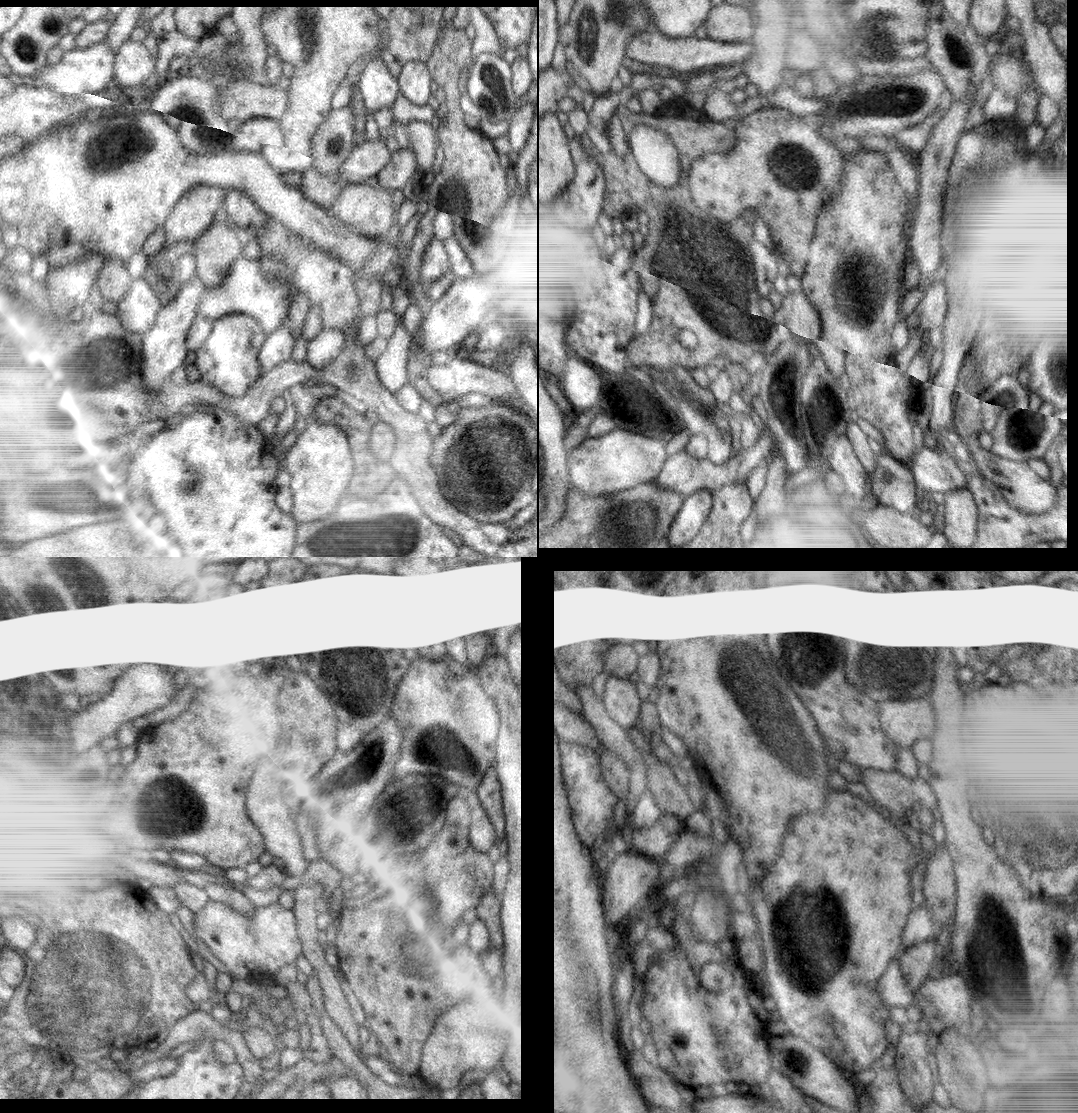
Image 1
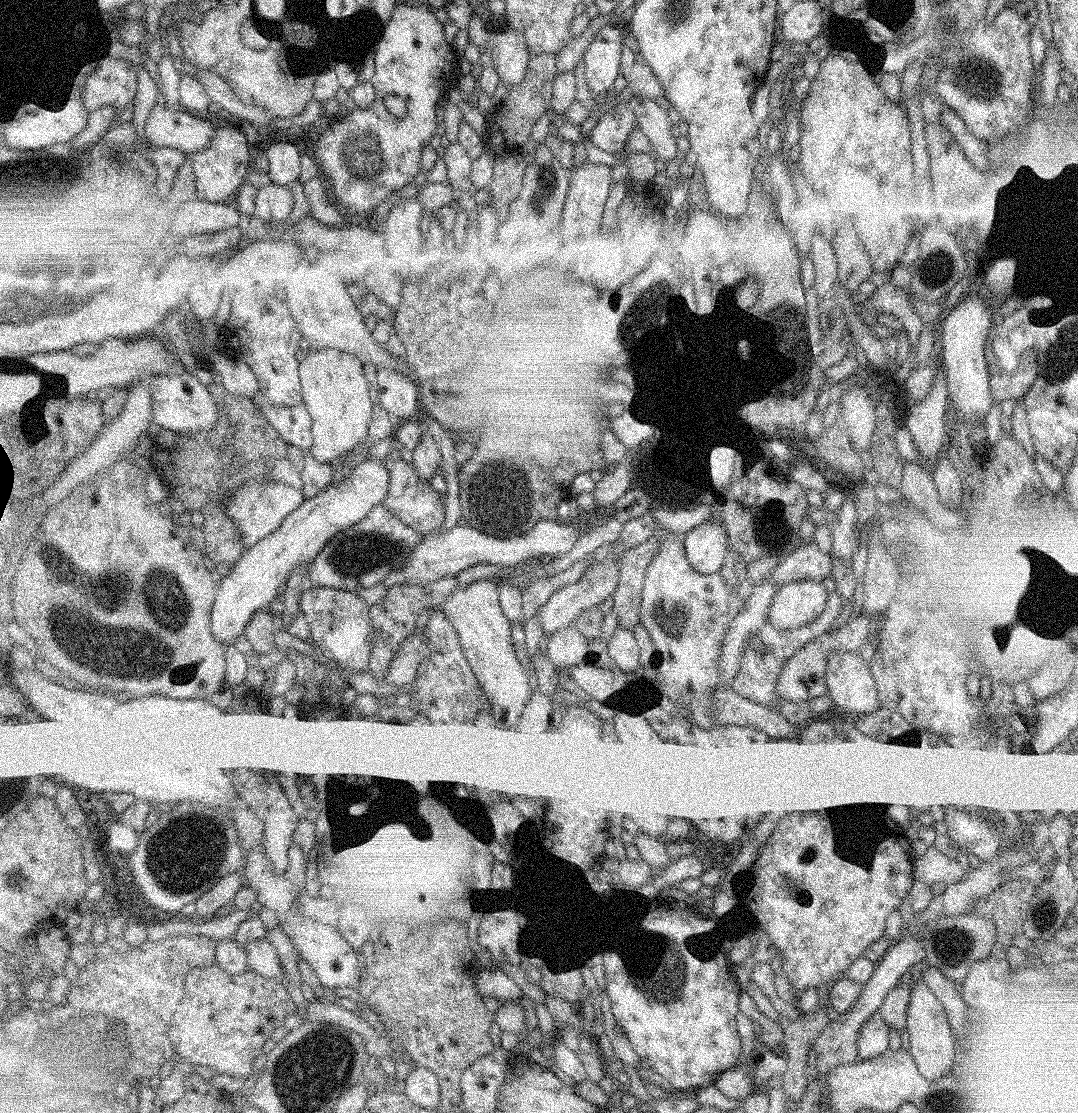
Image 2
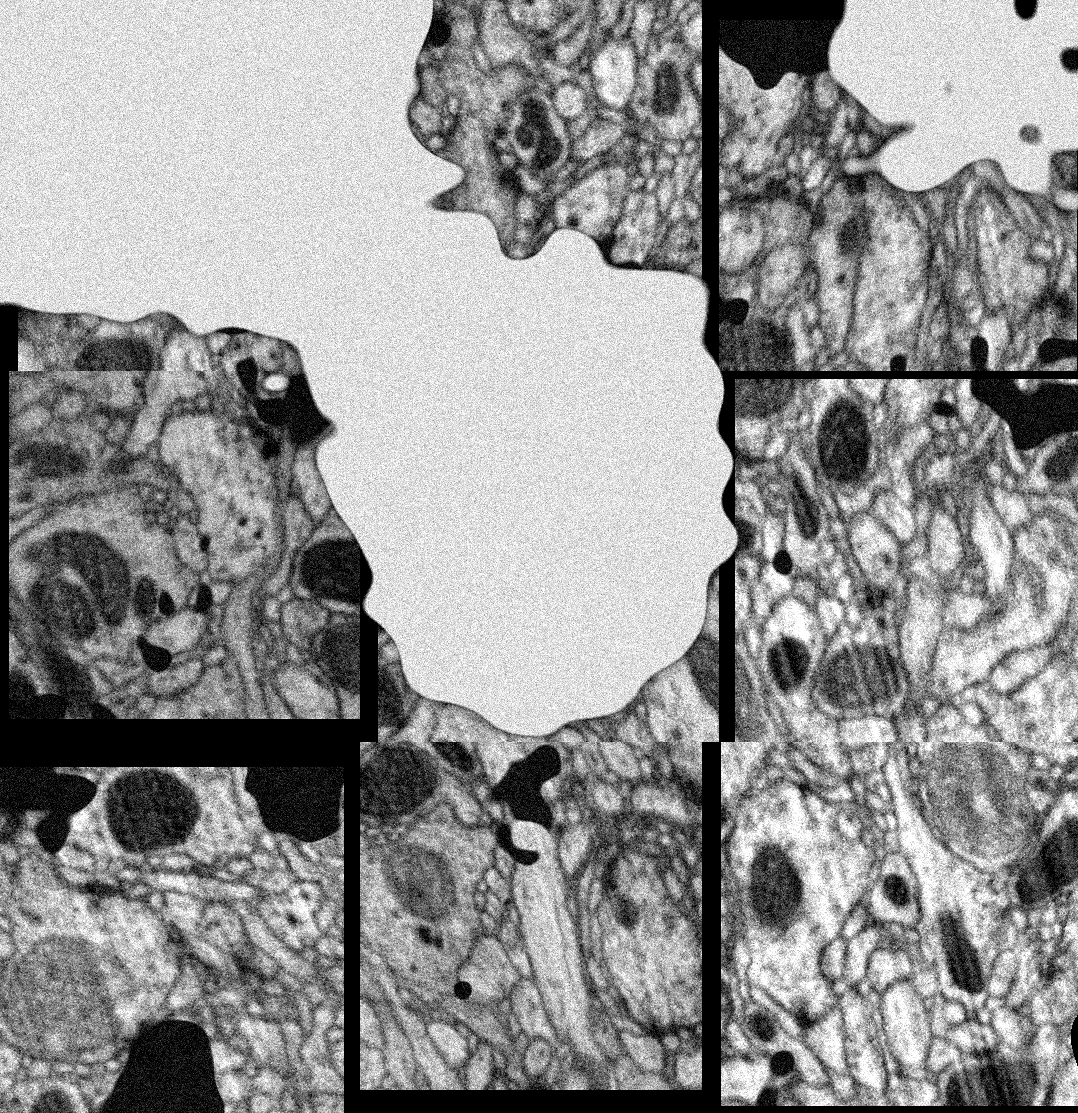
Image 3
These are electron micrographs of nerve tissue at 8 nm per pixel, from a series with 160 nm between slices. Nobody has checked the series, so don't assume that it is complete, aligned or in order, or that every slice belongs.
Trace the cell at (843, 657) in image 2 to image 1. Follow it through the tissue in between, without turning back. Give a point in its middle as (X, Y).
(905, 719)

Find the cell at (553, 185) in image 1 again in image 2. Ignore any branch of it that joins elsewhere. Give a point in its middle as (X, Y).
(590, 185)

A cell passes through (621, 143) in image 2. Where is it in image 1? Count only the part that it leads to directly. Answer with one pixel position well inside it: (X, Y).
(518, 134)

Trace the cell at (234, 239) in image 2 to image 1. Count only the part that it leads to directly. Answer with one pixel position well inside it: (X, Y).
(172, 271)

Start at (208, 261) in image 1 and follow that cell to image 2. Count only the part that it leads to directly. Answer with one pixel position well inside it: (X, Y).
(198, 218)

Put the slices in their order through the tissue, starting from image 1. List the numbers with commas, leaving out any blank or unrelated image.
1, 3, 2

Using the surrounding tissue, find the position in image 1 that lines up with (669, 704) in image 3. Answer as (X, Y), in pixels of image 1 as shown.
(684, 691)

